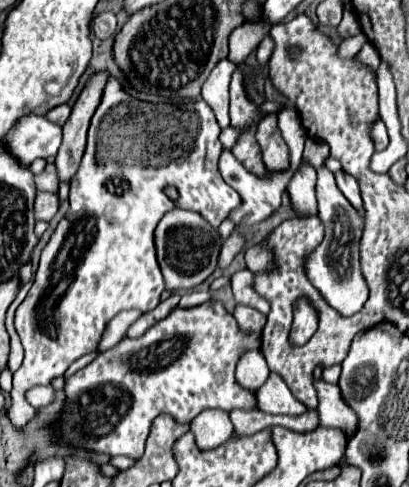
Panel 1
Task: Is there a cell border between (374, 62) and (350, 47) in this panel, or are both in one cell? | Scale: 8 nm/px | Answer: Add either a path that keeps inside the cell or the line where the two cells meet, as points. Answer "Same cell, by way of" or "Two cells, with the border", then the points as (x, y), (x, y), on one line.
Two cells, with the border (355, 59), (357, 53), (359, 53), (359, 51), (361, 50), (361, 47), (368, 40)

